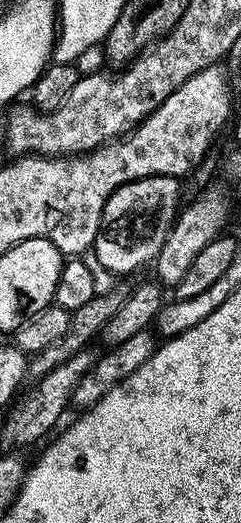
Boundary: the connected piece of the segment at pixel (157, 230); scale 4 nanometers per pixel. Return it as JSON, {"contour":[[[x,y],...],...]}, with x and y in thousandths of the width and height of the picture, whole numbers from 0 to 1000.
{"contour":[[[614,337],[589,344],[552,344],[465,367],[444,379],[419,411],[415,446],[382,470],[382,480],[402,482],[394,497],[473,524],[552,520],[564,512],[593,511],[598,505],[631,507],[647,499],[693,447],[718,438],[718,423],[755,388],[751,359],[734,352],[747,350],[730,337]]]}

